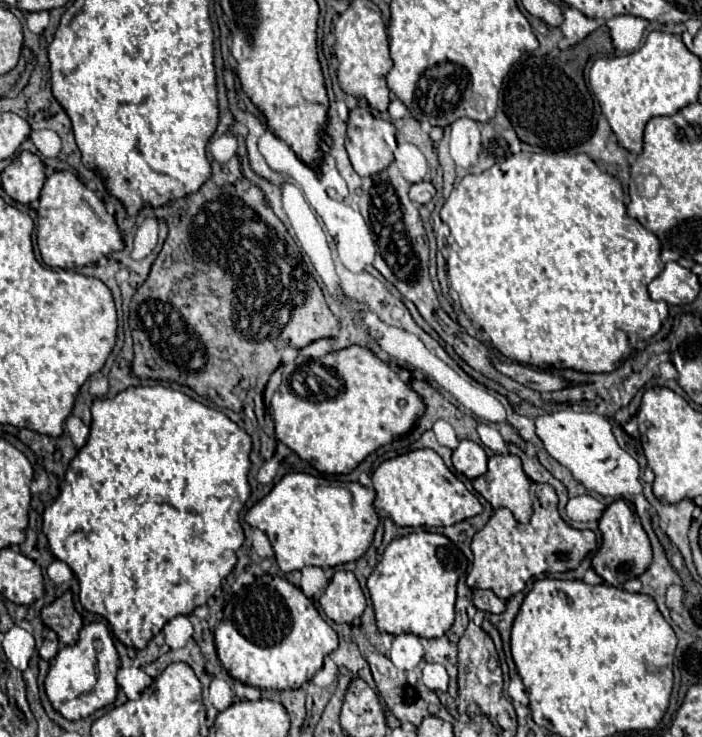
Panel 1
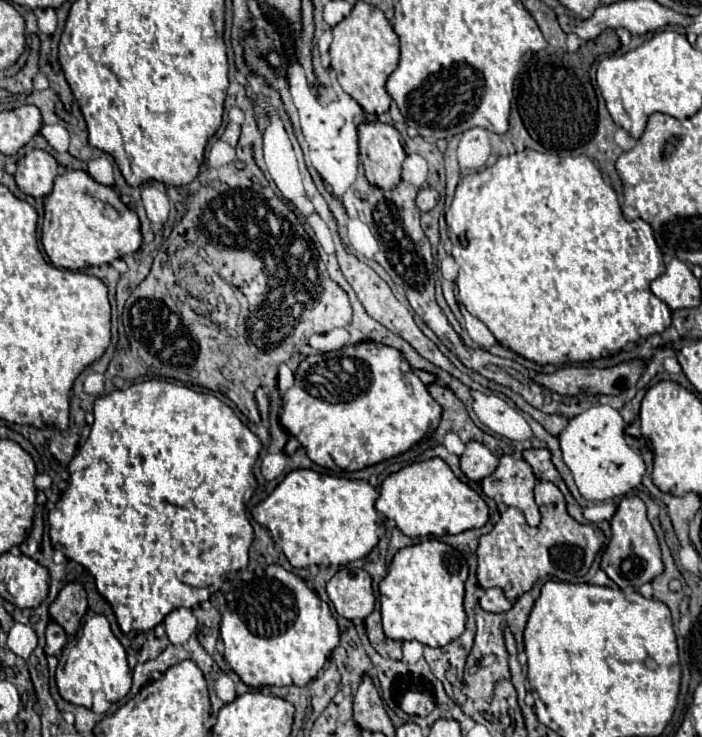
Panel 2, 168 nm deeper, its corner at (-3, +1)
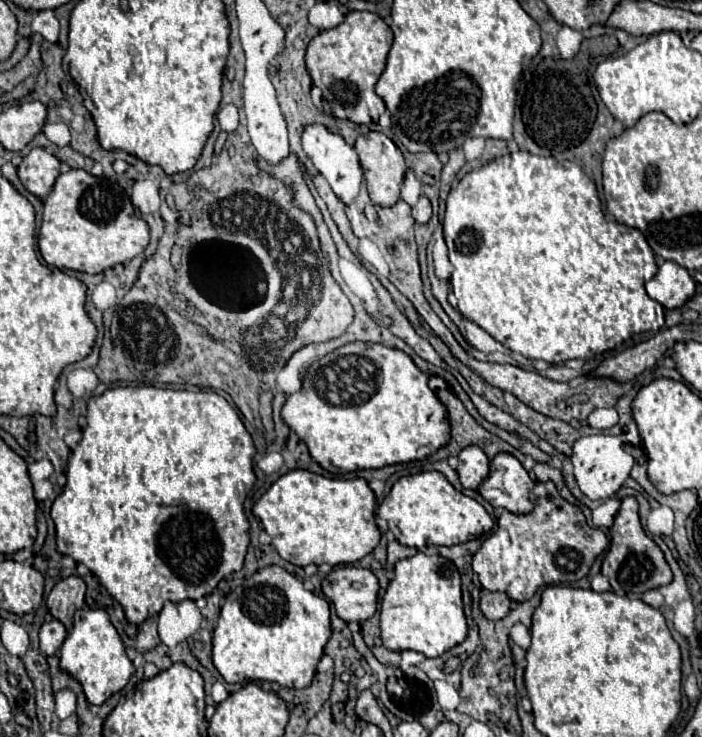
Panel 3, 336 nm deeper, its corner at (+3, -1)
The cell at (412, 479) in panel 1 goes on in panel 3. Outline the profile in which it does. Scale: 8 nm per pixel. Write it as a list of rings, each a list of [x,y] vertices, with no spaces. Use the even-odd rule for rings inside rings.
[[[426,471],[418,475],[400,477],[376,511],[390,527],[394,537],[408,547],[424,545],[456,545],[480,537],[492,529],[492,517],[486,509],[456,491],[440,471]]]

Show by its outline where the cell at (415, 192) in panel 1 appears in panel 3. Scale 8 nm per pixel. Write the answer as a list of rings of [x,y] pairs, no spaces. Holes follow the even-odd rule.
[[[428,197],[418,199],[418,203],[412,207],[412,217],[416,219],[416,223],[428,223],[428,219],[432,217],[432,207]]]

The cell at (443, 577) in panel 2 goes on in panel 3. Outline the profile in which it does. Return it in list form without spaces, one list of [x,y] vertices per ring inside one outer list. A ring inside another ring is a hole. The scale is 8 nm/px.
[[[420,551],[396,561],[394,579],[388,583],[382,597],[380,631],[382,643],[390,651],[412,649],[426,657],[440,657],[454,645],[462,643],[468,635],[468,625],[462,611],[460,573],[456,565],[442,555],[436,555],[434,563],[432,557]]]

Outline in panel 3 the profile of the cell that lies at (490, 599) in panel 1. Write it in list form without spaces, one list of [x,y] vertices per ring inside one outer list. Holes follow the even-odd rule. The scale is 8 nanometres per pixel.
[[[482,591],[480,597],[480,611],[484,613],[486,619],[502,619],[508,615],[510,611],[510,599],[506,593],[490,593],[490,591]]]

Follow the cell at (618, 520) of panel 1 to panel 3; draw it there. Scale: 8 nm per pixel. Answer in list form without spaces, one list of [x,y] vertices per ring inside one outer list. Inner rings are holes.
[[[624,497],[614,517],[614,525],[610,527],[610,549],[602,561],[602,575],[610,581],[614,593],[626,597],[640,597],[644,591],[672,581],[672,571],[664,559],[664,553],[640,525],[638,501],[634,497]]]

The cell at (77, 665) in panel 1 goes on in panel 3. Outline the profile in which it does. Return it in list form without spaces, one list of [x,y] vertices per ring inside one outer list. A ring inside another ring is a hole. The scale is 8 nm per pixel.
[[[85,604],[76,611],[72,631],[60,649],[60,669],[72,675],[82,685],[86,701],[90,701],[92,705],[102,705],[128,683],[134,673],[134,667],[126,657],[122,639],[112,627],[104,609]]]

